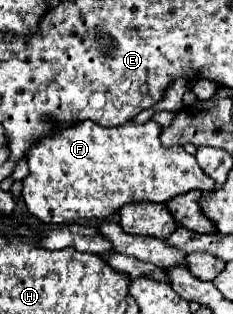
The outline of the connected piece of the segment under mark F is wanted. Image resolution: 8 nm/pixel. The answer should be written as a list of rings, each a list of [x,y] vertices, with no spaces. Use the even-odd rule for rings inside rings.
[[[81,121],[73,125],[53,125],[47,137],[33,143],[27,151],[29,175],[23,179],[23,199],[27,209],[39,217],[43,223],[71,223],[79,219],[109,217],[127,203],[153,201],[165,203],[171,197],[187,193],[191,189],[211,191],[215,181],[211,181],[203,169],[197,165],[193,155],[187,155],[183,147],[163,147],[159,141],[161,125],[157,121],[147,123],[123,123],[119,127],[103,127],[95,121]]]

